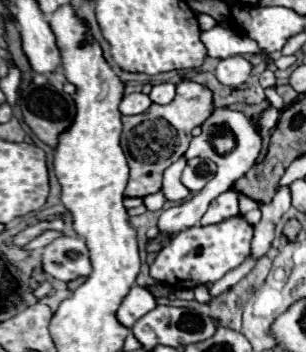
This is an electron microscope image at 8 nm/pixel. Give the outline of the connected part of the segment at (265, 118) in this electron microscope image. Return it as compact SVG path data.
M269 106L269 108L259 116L259 132L261 132L261 136L267 134L267 132L277 124L277 118L279 118L279 110L275 110L273 106Z

